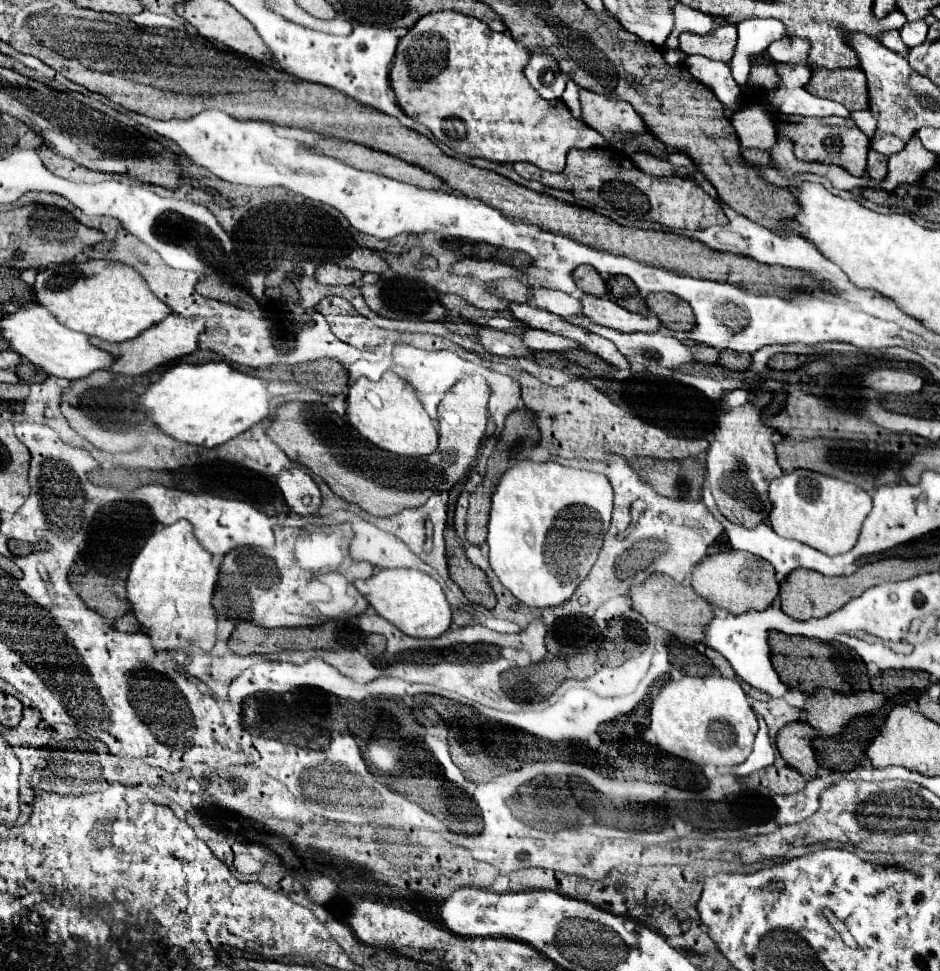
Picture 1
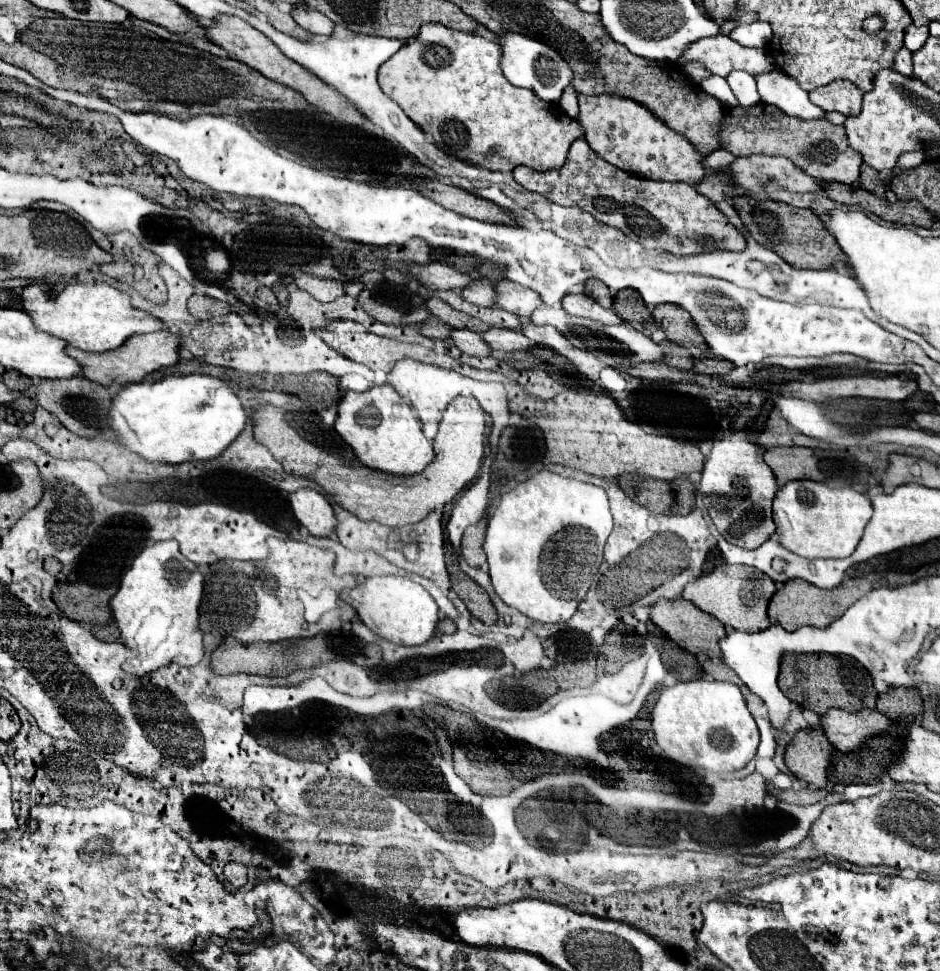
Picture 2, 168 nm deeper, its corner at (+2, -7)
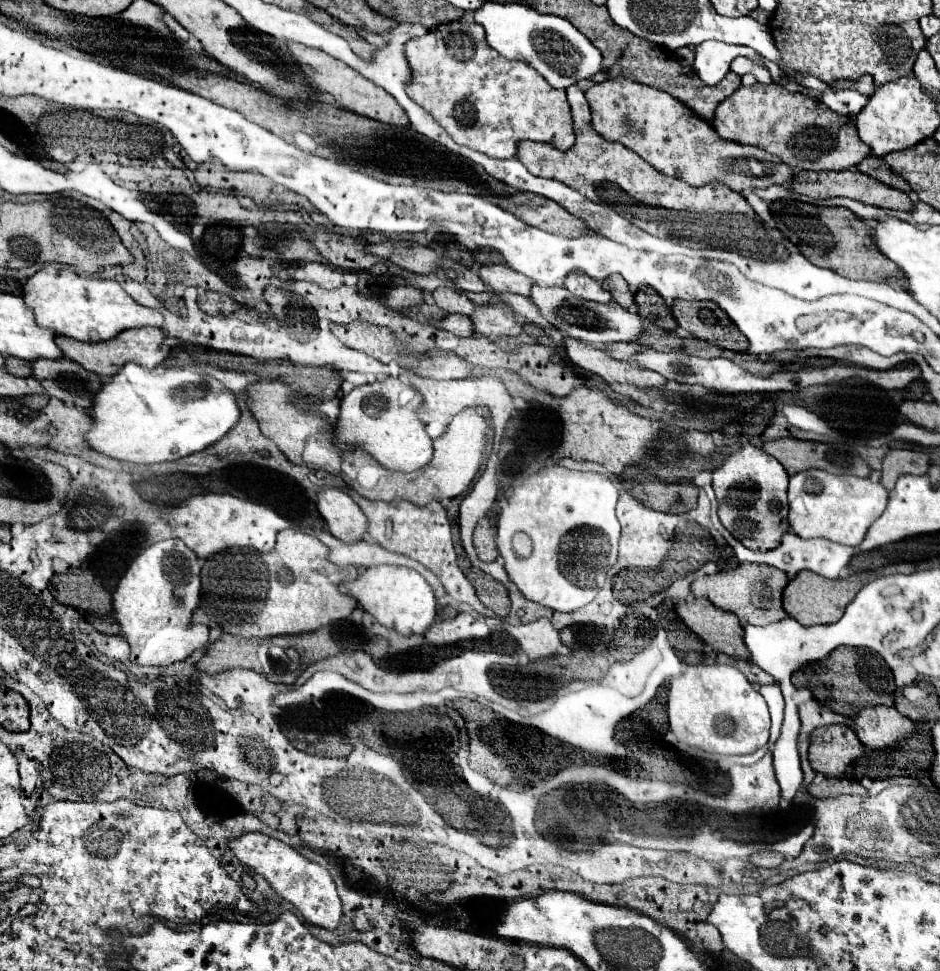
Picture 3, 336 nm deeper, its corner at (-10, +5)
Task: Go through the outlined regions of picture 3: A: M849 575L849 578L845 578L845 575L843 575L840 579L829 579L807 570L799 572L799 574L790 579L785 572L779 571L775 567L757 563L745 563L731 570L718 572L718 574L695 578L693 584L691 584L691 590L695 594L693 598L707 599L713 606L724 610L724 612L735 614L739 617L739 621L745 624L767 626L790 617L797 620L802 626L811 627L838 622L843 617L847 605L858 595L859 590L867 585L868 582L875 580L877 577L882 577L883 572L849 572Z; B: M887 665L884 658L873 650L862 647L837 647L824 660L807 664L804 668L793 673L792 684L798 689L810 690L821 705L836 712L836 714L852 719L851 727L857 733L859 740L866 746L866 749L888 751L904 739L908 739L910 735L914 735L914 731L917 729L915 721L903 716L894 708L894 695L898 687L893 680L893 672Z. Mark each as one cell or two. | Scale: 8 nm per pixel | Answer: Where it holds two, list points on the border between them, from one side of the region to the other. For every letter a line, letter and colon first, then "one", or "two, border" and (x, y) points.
A: two, border (790, 579), (786, 583), (781, 595), (782, 608), (788, 616)
B: two, border (893, 707), (884, 704), (863, 707), (853, 719)

